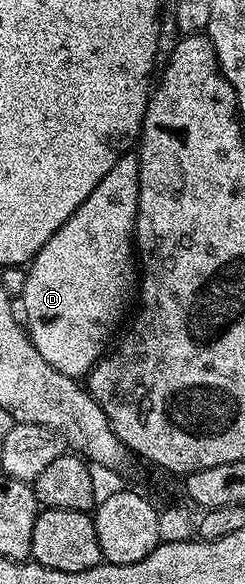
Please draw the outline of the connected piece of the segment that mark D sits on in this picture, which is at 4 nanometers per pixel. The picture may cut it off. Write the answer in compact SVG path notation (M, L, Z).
M127 153L120 156L116 161L116 165L112 165L112 169L108 169L108 173L104 173L100 185L96 185L96 189L92 189L92 193L88 193L88 197L84 197L80 209L76 209L76 213L72 213L72 217L68 217L68 219L60 225L60 229L56 229L56 233L52 233L52 237L48 237L46 244L34 254L34 258L31 259L28 264L26 284L20 296L22 307L26 310L26 319L24 315L25 330L28 332L32 342L36 345L40 357L44 357L44 361L48 361L48 365L52 365L52 369L64 373L69 379L81 380L83 377L89 376L90 370L98 364L98 360L102 358L104 352L107 350L106 342L109 341L110 334L117 329L118 322L121 321L122 314L126 311L126 302L128 302L133 295L135 298L136 247L132 240L135 238L134 222L138 216L139 181L140 165L138 164L137 154Z

